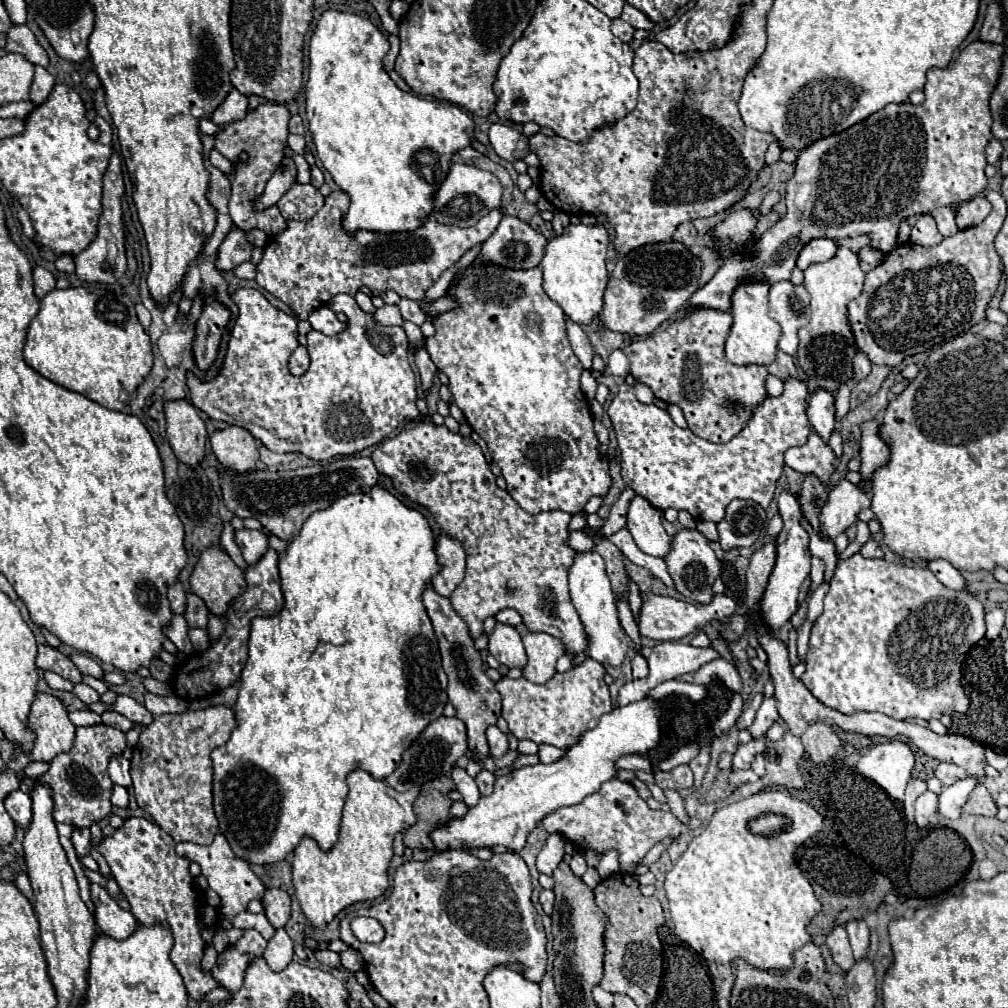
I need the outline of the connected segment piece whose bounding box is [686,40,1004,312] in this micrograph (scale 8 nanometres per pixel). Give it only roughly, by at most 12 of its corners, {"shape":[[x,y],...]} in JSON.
{"shape":[[1002,44],[926,72],[802,150],[786,214],[728,256],[686,312],[730,312],[740,282],[790,280],[814,238],[868,234],[988,184]]}

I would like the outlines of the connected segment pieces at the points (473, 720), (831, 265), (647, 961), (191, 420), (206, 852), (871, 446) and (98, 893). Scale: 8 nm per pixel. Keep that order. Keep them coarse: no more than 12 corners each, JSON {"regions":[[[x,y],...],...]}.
{"regions":[[[424,590],[448,698],[470,752],[490,756],[484,732],[502,710],[468,626],[450,600]],[[840,246],[804,272],[810,322],[798,368],[836,394],[858,354],[848,302],[860,296],[858,256]],[[628,874],[602,880],[610,918],[600,986],[638,1006],[657,1000],[660,902]],[[188,400],[164,402],[166,436],[176,458],[204,458],[206,426]],[[216,834],[210,846],[176,844],[176,854],[196,862],[210,890],[220,896],[218,928],[264,884],[244,860],[232,856]],[[878,422],[860,424],[860,490],[872,488],[872,474],[888,464],[890,446]],[[102,886],[90,890],[96,924],[116,940],[138,928],[136,918],[122,910]]]}

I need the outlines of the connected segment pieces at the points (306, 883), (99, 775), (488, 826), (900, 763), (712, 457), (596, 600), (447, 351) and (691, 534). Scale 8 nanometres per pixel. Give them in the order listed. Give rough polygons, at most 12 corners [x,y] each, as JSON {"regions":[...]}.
{"regions":[[[348,774],[338,844],[304,838],[294,894],[314,928],[386,892],[418,784]],[[80,726],[38,780],[54,820],[88,828],[112,812],[124,732]],[[668,700],[602,714],[552,764],[512,770],[436,852],[522,850],[540,820],[616,778],[660,742]],[[908,744],[860,752],[856,772],[902,800],[914,768]],[[784,382],[732,442],[698,442],[622,384],[622,478],[654,508],[768,508],[806,444],[806,384]],[[576,554],[570,596],[588,636],[586,656],[626,658],[604,560]],[[476,268],[426,350],[528,514],[610,488],[566,318]],[[680,530],[666,560],[674,588],[708,604],[720,560],[698,530]]]}

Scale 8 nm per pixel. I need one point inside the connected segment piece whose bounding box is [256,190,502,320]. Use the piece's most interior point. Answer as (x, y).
(305, 266)

